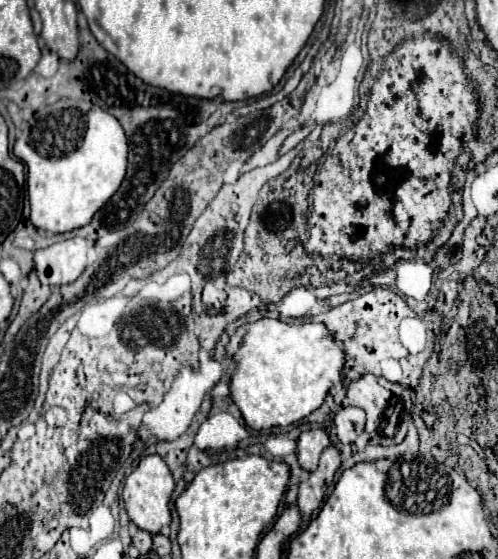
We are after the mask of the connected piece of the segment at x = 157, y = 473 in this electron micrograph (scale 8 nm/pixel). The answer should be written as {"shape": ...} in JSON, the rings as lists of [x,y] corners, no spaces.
{"shape":[[[148,455],[140,461],[138,469],[132,471],[126,479],[124,491],[122,491],[122,499],[124,499],[124,507],[128,511],[130,521],[142,529],[148,531],[150,535],[158,535],[162,531],[166,531],[166,527],[172,523],[172,515],[170,515],[170,499],[172,499],[172,491],[174,491],[174,479],[170,469],[166,467],[166,463],[162,461],[162,457],[158,455]]]}

